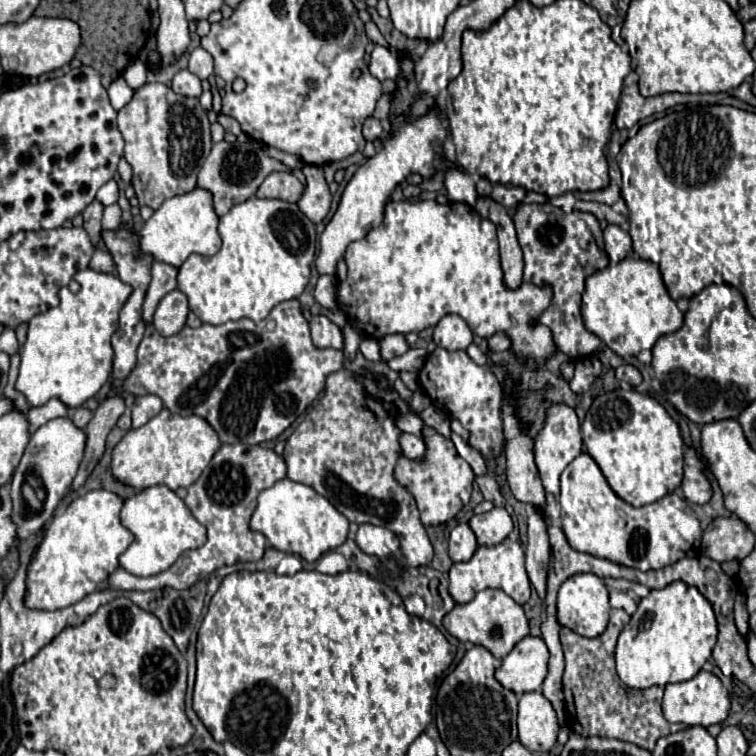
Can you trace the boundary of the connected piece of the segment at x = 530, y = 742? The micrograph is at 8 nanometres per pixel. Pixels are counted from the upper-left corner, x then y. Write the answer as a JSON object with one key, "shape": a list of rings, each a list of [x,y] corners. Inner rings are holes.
{"shape":[[[541,690],[521,696],[517,728],[519,728],[519,742],[531,752],[545,754],[557,742],[557,730],[559,730],[557,714],[551,702],[543,698]]]}

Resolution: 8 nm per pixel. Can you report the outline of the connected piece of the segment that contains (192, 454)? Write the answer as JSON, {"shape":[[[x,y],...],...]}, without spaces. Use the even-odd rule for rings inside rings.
{"shape":[[[163,408],[145,426],[129,430],[123,440],[113,448],[111,470],[117,480],[133,488],[167,486],[171,490],[189,488],[211,462],[213,454],[221,448],[219,434],[201,416],[179,416]]]}

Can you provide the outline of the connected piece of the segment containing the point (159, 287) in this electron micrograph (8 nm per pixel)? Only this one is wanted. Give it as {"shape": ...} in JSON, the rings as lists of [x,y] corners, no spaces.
{"shape":[[[153,262],[151,264],[151,284],[147,288],[145,302],[143,302],[143,322],[145,324],[153,322],[153,312],[159,300],[175,288],[177,288],[177,270],[163,262]]]}

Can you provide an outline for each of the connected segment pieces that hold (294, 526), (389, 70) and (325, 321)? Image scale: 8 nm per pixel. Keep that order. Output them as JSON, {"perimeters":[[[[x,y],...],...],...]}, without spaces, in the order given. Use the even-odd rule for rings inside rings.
{"perimeters":[[[[283,478],[259,494],[259,504],[251,516],[251,530],[263,532],[273,548],[315,562],[323,552],[347,540],[349,520],[311,486]]],[[[375,46],[375,50],[371,52],[371,64],[369,64],[369,72],[377,78],[377,80],[387,80],[387,78],[395,78],[399,72],[399,62],[397,58],[383,46]]],[[[313,316],[309,322],[311,340],[317,348],[335,348],[343,350],[343,334],[337,324],[333,324],[327,316]]]]}

